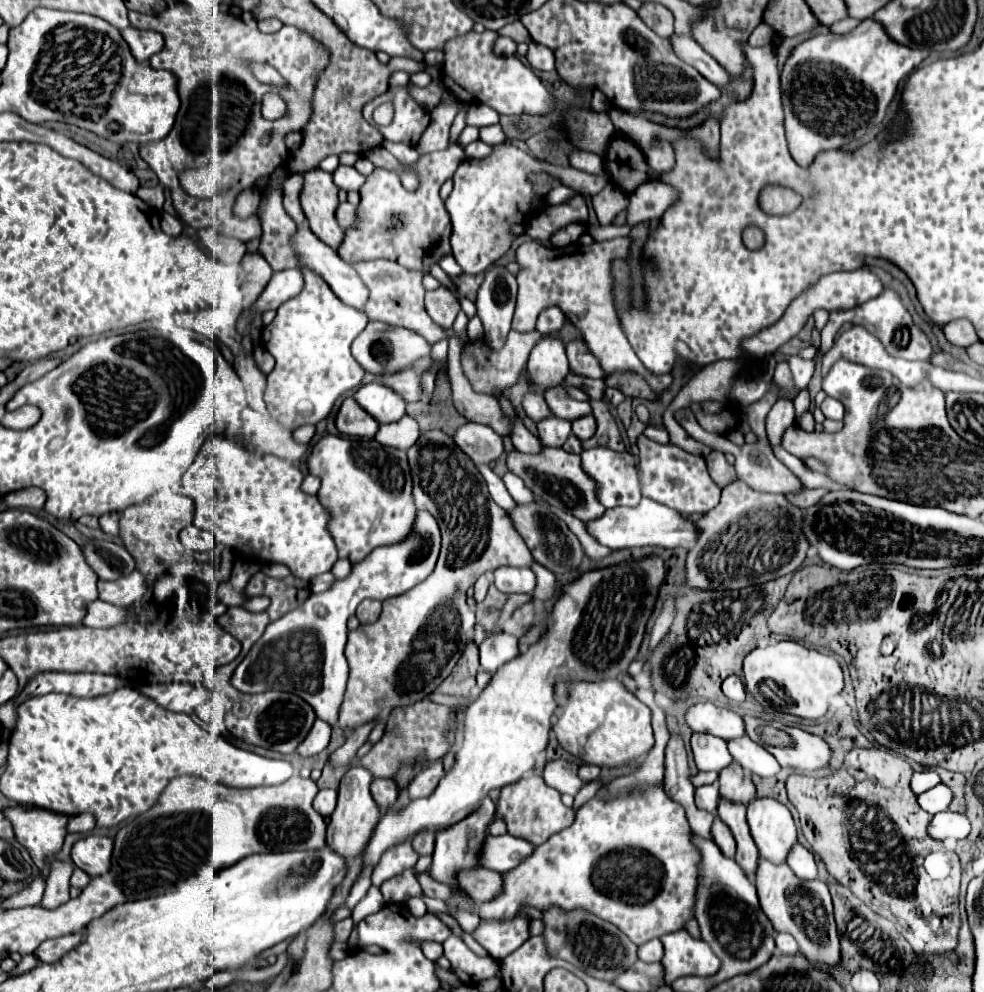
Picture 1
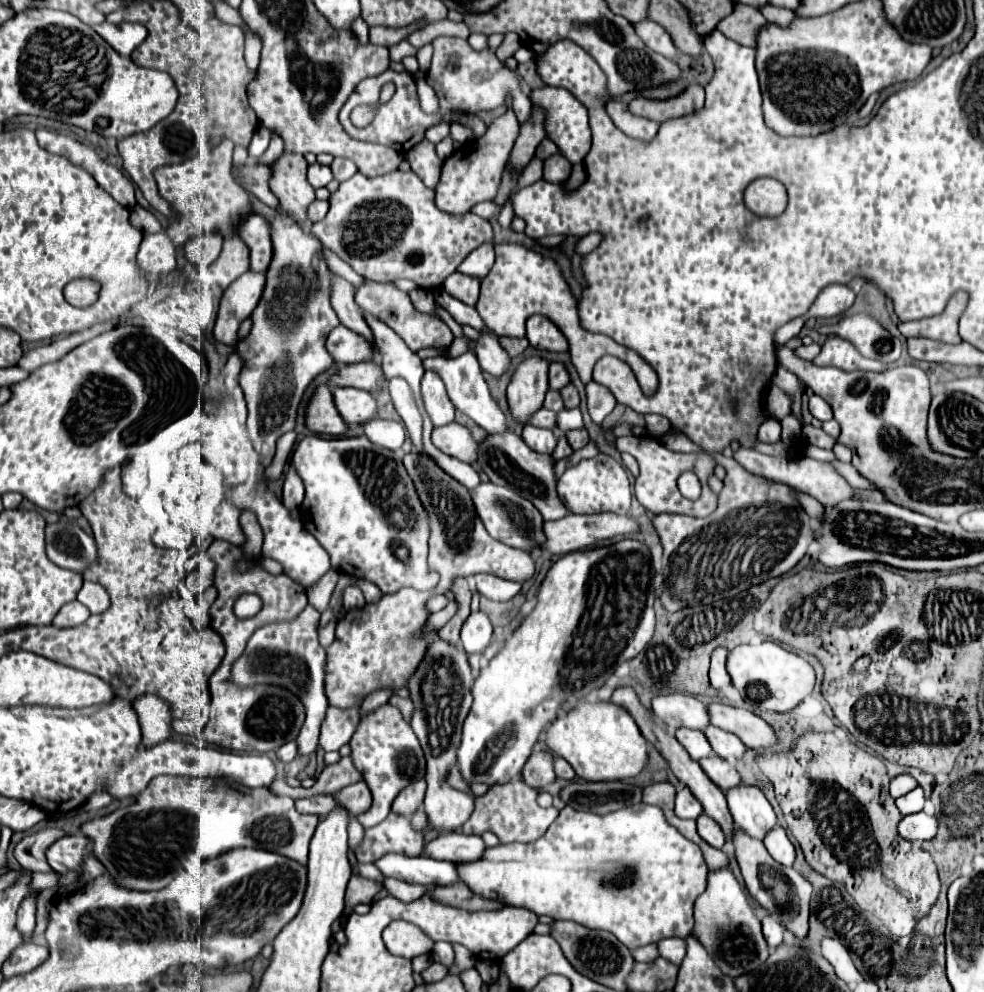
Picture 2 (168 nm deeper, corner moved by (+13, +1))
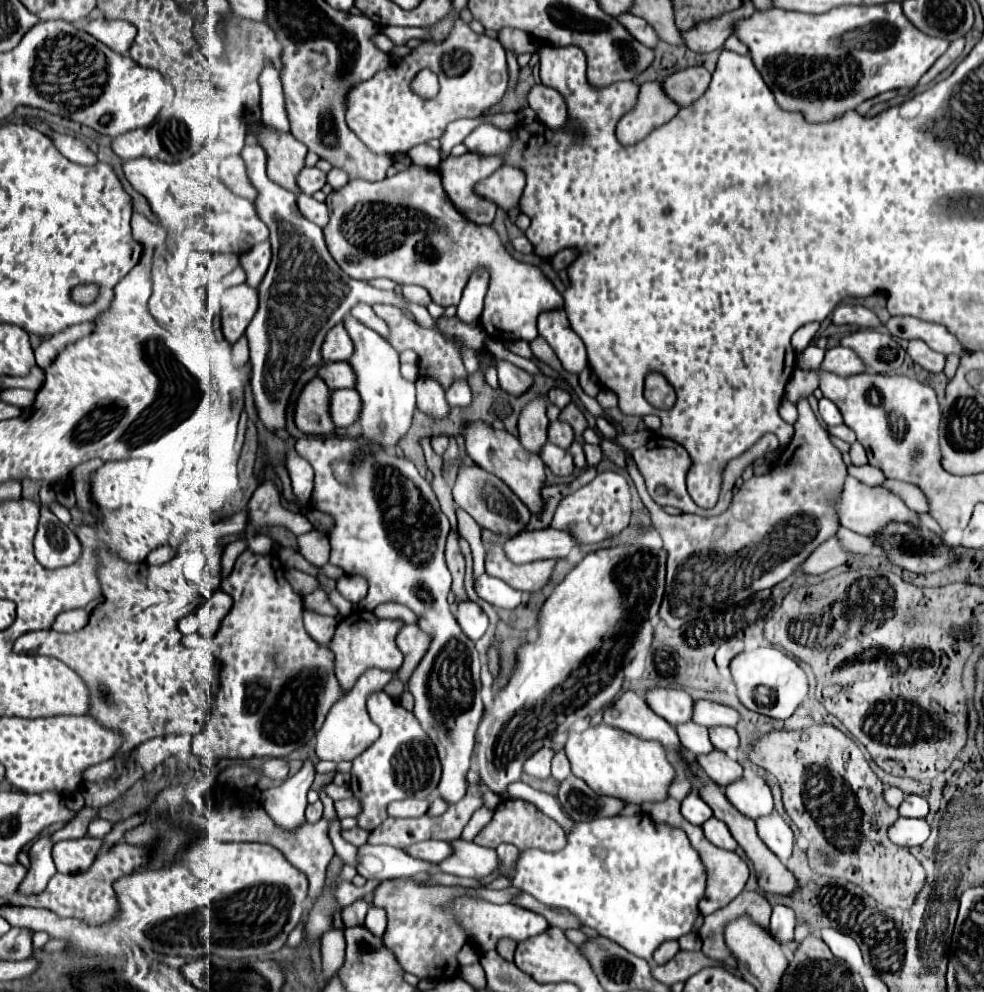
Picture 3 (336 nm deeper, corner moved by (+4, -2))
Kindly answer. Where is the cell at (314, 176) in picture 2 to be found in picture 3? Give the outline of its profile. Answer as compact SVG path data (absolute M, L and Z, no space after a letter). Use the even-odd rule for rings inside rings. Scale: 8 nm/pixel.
M304 168L304 170L300 170L296 180L298 180L296 184L300 186L302 194L314 194L314 192L322 190L322 186L326 184L326 174L318 168Z

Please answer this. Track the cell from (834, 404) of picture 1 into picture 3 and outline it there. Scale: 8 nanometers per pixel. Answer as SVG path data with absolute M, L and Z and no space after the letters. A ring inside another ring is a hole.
M822 398L822 400L820 400L820 416L822 416L822 420L824 420L828 426L842 424L842 414L840 414L840 410L838 410L836 404L832 404L828 398Z

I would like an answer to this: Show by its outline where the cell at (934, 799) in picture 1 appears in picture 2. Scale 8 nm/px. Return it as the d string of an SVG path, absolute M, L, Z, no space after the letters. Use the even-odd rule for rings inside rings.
M917 787L913 789L911 793L903 795L897 799L897 807L903 815L911 815L911 813L919 813L923 809L923 803L925 803L925 795L923 795L923 789Z

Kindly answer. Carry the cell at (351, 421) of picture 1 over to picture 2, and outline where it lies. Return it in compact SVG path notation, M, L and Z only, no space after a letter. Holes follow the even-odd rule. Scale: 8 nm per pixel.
M317 387L309 407L307 407L307 427L317 435L343 435L347 423L337 413L333 395L329 387Z

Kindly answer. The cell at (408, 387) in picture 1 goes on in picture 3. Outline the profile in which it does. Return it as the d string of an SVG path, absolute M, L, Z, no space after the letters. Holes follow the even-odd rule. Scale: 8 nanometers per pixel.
M326 362L318 368L318 376L326 382L330 390L354 388L354 378L356 378L348 362Z

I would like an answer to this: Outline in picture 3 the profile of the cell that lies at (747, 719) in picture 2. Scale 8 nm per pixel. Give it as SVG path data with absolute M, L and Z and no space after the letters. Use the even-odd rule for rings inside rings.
M696 700L694 702L694 712L692 712L692 722L712 728L712 726L736 726L740 720L740 714L736 714L736 710L716 704L716 702L708 702L708 700Z

